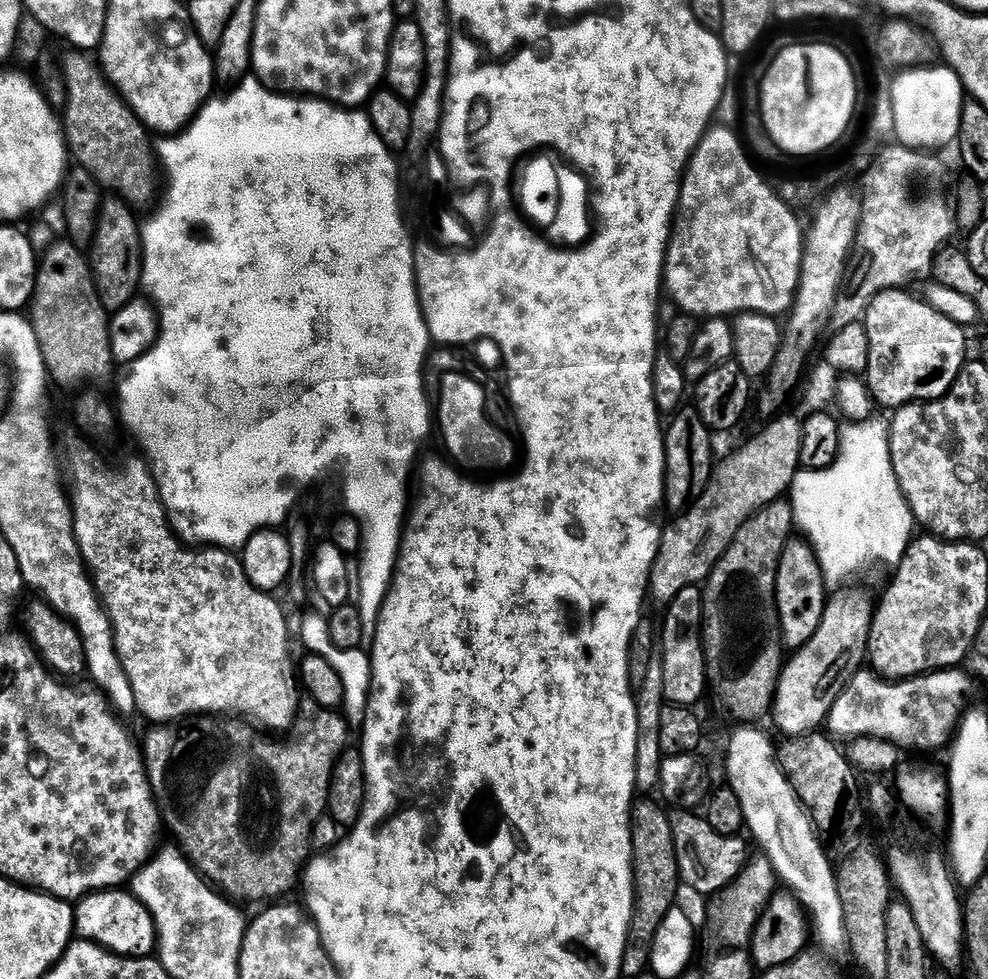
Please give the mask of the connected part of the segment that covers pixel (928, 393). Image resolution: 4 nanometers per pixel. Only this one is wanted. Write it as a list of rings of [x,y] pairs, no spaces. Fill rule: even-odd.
[[[888,288],[879,292],[862,312],[862,323],[870,344],[866,385],[873,401],[887,410],[901,408],[903,404],[915,404],[929,400],[941,400],[952,389],[952,383],[964,369],[965,329],[955,324],[950,317],[944,316],[931,307],[927,299],[911,296],[908,290]]]

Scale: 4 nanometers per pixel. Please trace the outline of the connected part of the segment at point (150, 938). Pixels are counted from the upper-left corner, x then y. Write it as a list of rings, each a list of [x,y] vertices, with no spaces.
[[[128,890],[92,892],[84,897],[74,908],[74,932],[79,939],[89,940],[92,944],[98,944],[101,948],[107,948],[108,951],[125,958],[148,958],[158,948],[154,918],[149,914],[148,907]]]

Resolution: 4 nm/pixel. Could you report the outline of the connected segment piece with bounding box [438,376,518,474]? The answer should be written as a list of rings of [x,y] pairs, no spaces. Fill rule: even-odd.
[[[452,376],[444,382],[444,428],[438,433],[448,447],[449,457],[457,456],[464,464],[473,464],[480,474],[496,474],[499,468],[508,468],[518,460],[518,444],[508,436],[503,436],[488,421],[484,413],[484,404],[480,401],[480,384],[468,384],[468,380],[460,380],[460,376]]]

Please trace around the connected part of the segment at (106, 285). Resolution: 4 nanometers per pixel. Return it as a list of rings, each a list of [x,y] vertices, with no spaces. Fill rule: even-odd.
[[[119,198],[105,199],[100,205],[100,216],[96,219],[96,239],[90,245],[90,263],[98,298],[110,314],[121,311],[138,296],[144,279],[142,224],[136,221],[132,212],[135,211]]]

